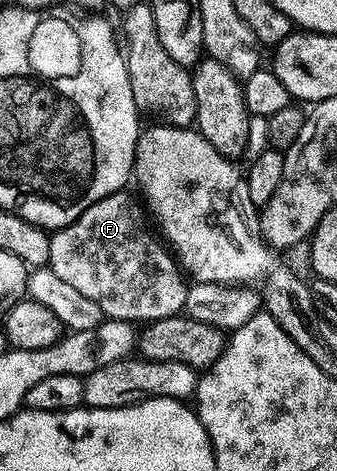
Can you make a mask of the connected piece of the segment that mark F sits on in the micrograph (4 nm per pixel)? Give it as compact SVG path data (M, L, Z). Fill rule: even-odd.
M112 193L82 211L74 223L55 230L48 265L58 279L98 303L105 318L147 323L175 317L184 308L189 282L177 258L144 226L141 202L126 194Z

